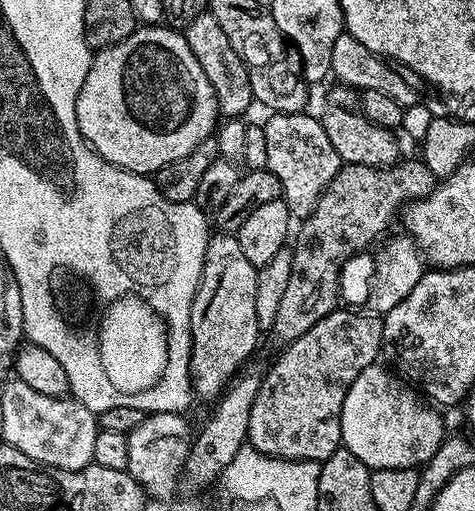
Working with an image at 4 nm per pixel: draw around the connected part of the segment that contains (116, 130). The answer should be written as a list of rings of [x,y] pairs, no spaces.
[[[139,26],[134,29],[133,34],[124,38],[124,42],[116,42],[111,48],[95,51],[90,62],[88,78],[84,78],[84,86],[80,86],[80,94],[76,98],[76,122],[80,126],[80,134],[83,140],[107,162],[120,166],[129,172],[157,174],[161,168],[168,166],[168,162],[176,162],[176,158],[184,158],[184,154],[192,154],[192,150],[196,150],[196,146],[200,146],[200,142],[204,142],[204,138],[215,135],[220,124],[218,99],[212,90],[212,82],[208,82],[208,76],[201,69],[200,62],[196,62],[196,54],[192,54],[185,35],[173,27],[162,27]]]

